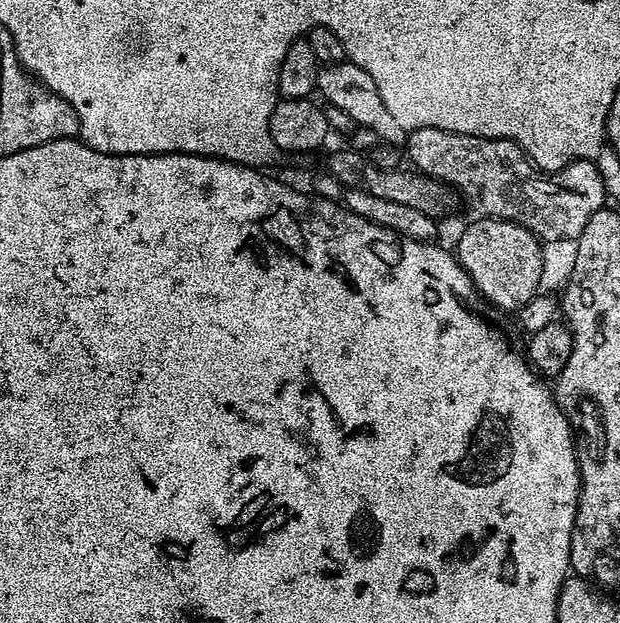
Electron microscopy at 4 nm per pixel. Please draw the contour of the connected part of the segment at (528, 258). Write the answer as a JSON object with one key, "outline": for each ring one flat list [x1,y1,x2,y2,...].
{"outline":[[485,216,475,217,471,226,462,230,458,238,458,250,456,257,460,265,466,270,473,289,478,290,494,306,502,310,517,311,519,307,532,300,539,293,538,284,541,272,541,250,543,243,535,236,527,226,521,226,518,222,509,222,507,219,487,218]]}

